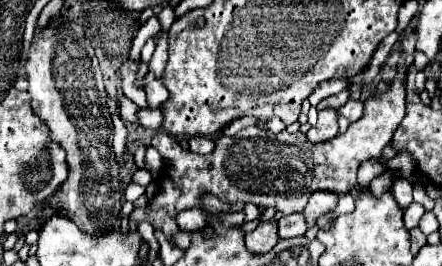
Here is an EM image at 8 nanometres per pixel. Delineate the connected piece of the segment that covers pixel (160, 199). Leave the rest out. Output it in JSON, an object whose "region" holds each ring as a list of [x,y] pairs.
{"region":[[[411,30],[401,40],[401,60],[397,66],[397,76],[391,80],[385,92],[379,92],[365,100],[363,116],[349,126],[345,134],[339,134],[321,144],[309,144],[305,134],[283,132],[279,136],[259,128],[247,126],[237,136],[217,136],[217,148],[211,154],[193,154],[183,150],[177,140],[167,132],[157,132],[151,140],[151,146],[167,160],[167,172],[159,180],[157,196],[145,206],[135,208],[129,216],[131,226],[143,220],[151,222],[155,228],[171,240],[179,232],[175,216],[187,208],[201,208],[199,194],[213,192],[223,202],[237,202],[247,198],[255,206],[275,208],[281,214],[301,212],[309,196],[317,190],[329,190],[337,194],[347,194],[357,186],[357,168],[363,160],[381,156],[387,142],[391,142],[393,132],[405,116],[405,82],[407,70],[413,64],[415,56],[415,30]]]}

